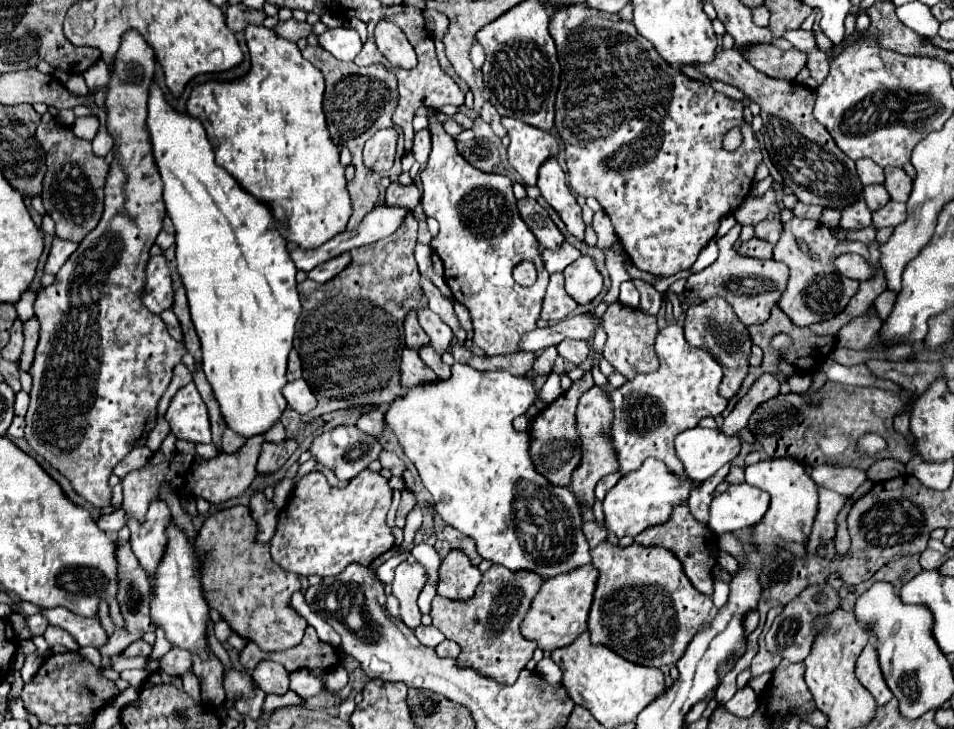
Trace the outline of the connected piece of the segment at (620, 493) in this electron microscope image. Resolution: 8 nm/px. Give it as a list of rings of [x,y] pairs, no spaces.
[[[646,459],[640,469],[622,475],[622,479],[606,493],[606,497],[602,501],[606,529],[610,533],[614,533],[618,539],[622,539],[626,535],[636,537],[646,527],[664,523],[664,521],[668,521],[674,505],[686,503],[688,493],[694,485],[698,485],[698,483],[690,481],[690,479],[682,483],[680,479],[676,479],[662,461]]]

